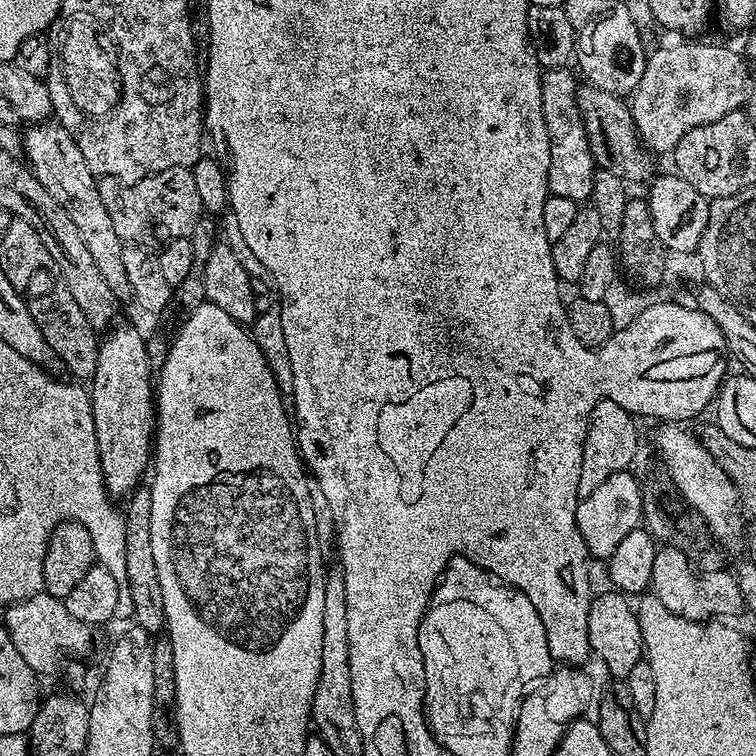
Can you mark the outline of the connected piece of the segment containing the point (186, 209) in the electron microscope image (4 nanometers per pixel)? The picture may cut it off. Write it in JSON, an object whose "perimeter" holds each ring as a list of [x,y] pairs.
{"perimeter":[[[170,166],[170,170],[150,174],[133,184],[121,184],[109,176],[99,177],[98,183],[102,203],[110,214],[110,222],[114,222],[114,230],[118,230],[118,238],[129,244],[163,246],[171,240],[183,240],[205,215],[191,168]]]}

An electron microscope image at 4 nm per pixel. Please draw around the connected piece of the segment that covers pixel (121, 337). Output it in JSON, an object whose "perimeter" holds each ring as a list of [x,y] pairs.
{"perimeter":[[[118,328],[103,337],[98,366],[90,381],[94,433],[97,435],[104,484],[112,498],[124,498],[135,492],[141,483],[140,475],[149,471],[154,456],[154,373],[148,365],[146,340],[140,337],[136,328]]]}

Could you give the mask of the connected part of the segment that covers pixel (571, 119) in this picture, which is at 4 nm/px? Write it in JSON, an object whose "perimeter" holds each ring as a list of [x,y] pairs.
{"perimeter":[[[568,66],[550,68],[540,77],[542,118],[546,122],[546,138],[550,138],[548,191],[558,198],[570,198],[577,202],[584,202],[592,195],[594,174],[598,169],[590,154],[590,142],[576,105],[578,76],[575,71],[572,73],[570,69],[571,67]]]}

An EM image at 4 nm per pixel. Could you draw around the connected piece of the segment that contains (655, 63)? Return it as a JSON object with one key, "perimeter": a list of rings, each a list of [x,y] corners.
{"perimeter":[[[668,44],[665,48],[656,48],[647,53],[642,70],[642,78],[636,89],[630,94],[630,107],[640,143],[653,154],[671,153],[678,146],[682,134],[690,134],[703,124],[718,122],[731,112],[741,111],[745,107],[750,81],[749,65],[745,57],[720,44]]]}

